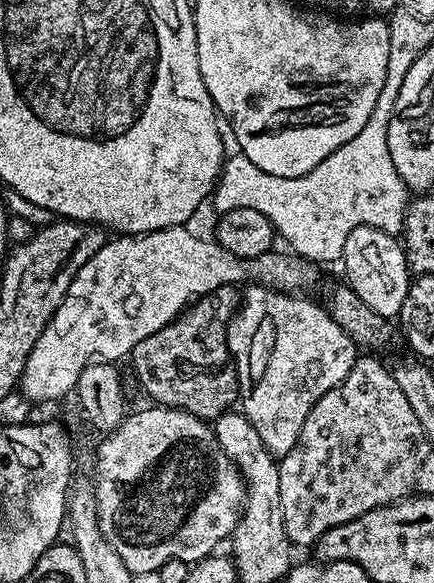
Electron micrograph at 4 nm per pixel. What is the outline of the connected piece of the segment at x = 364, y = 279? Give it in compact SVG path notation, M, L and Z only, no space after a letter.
M374 227L351 229L351 237L347 237L347 245L343 245L341 254L345 263L347 286L359 297L363 297L366 305L371 305L375 313L393 321L400 316L403 301L407 298L407 289L411 272L405 259L405 248L394 236L383 233Z

